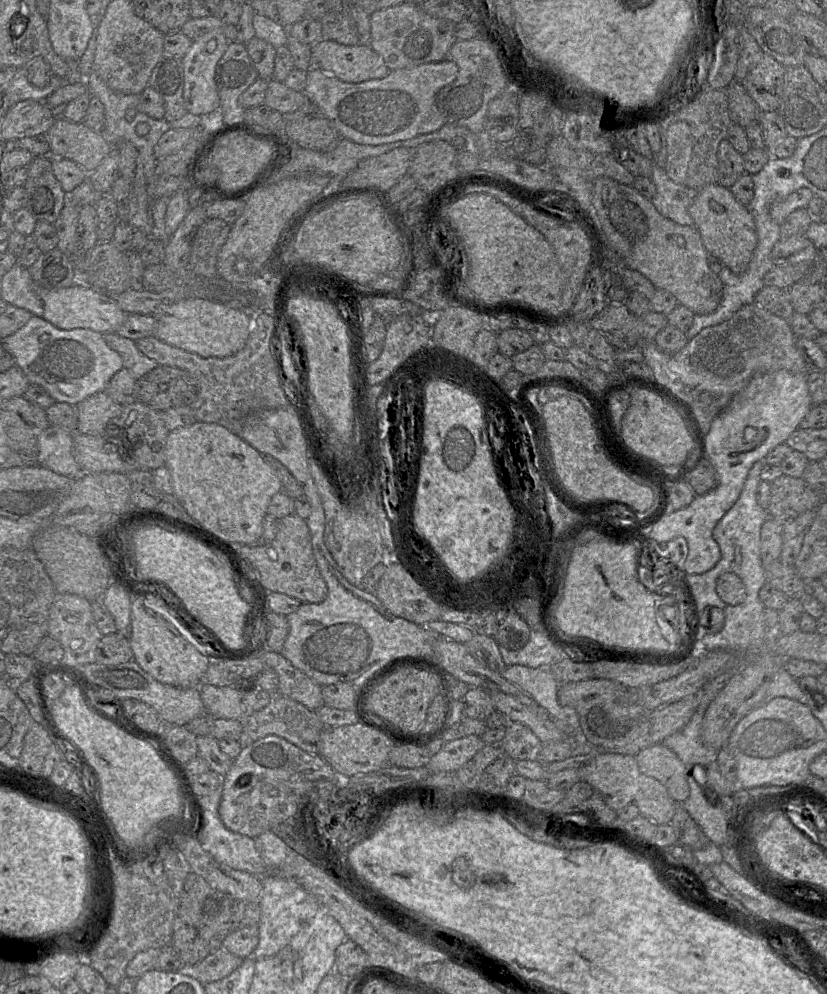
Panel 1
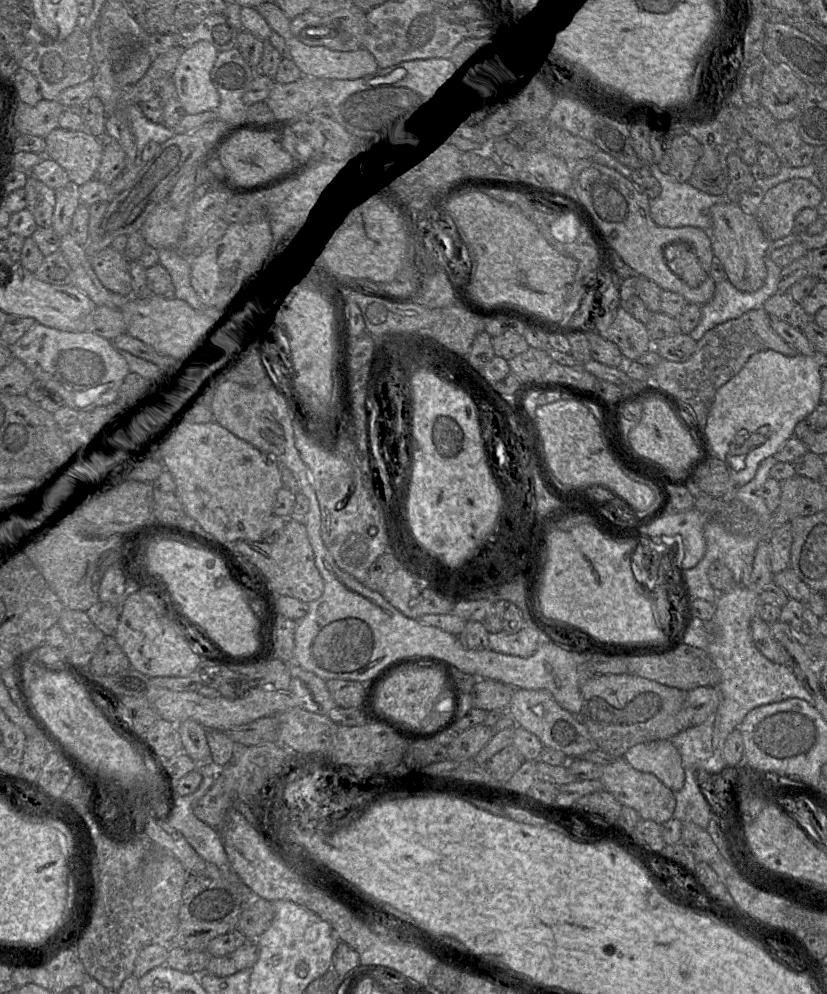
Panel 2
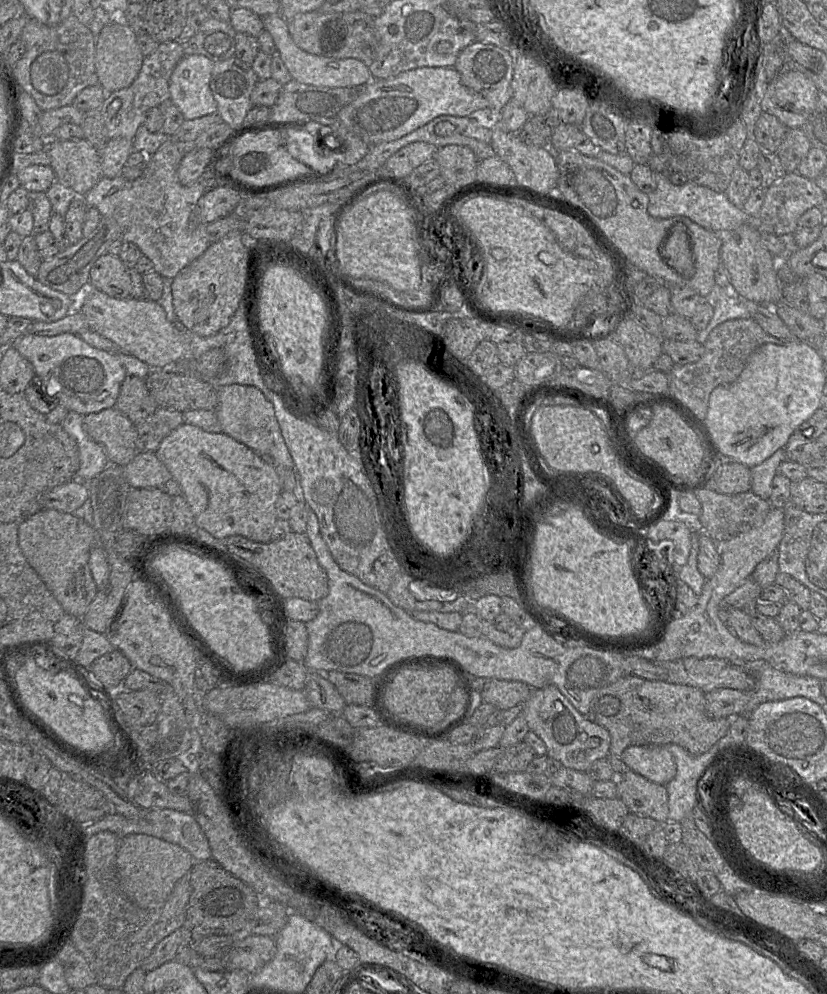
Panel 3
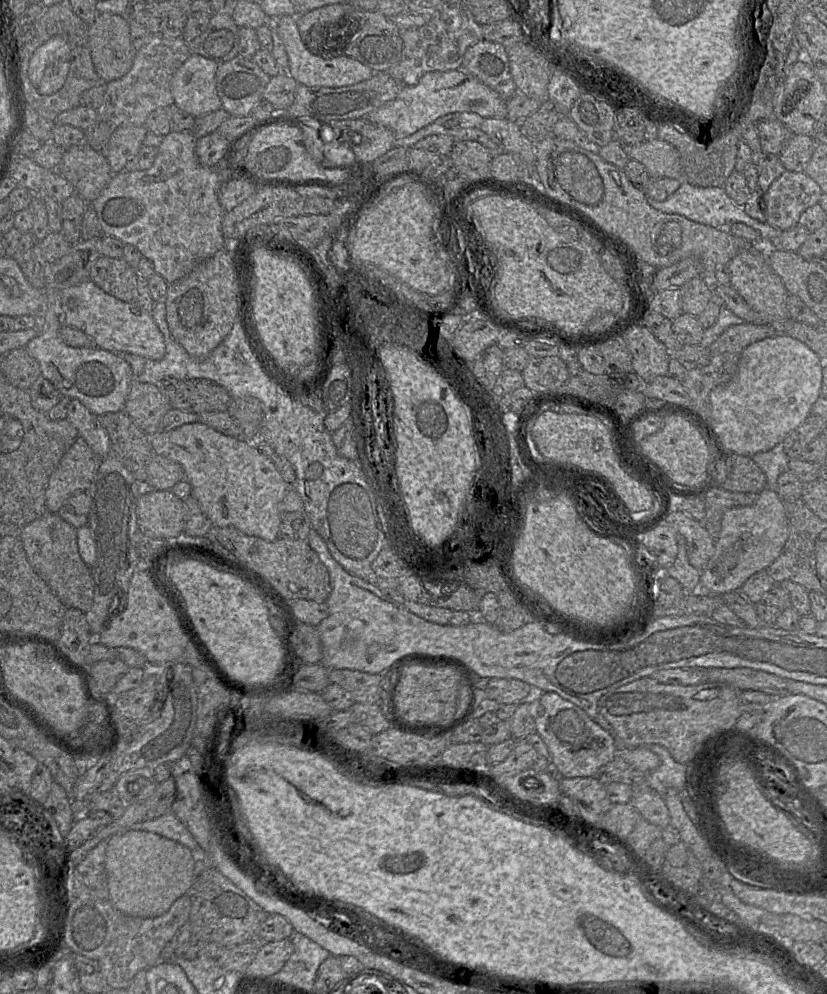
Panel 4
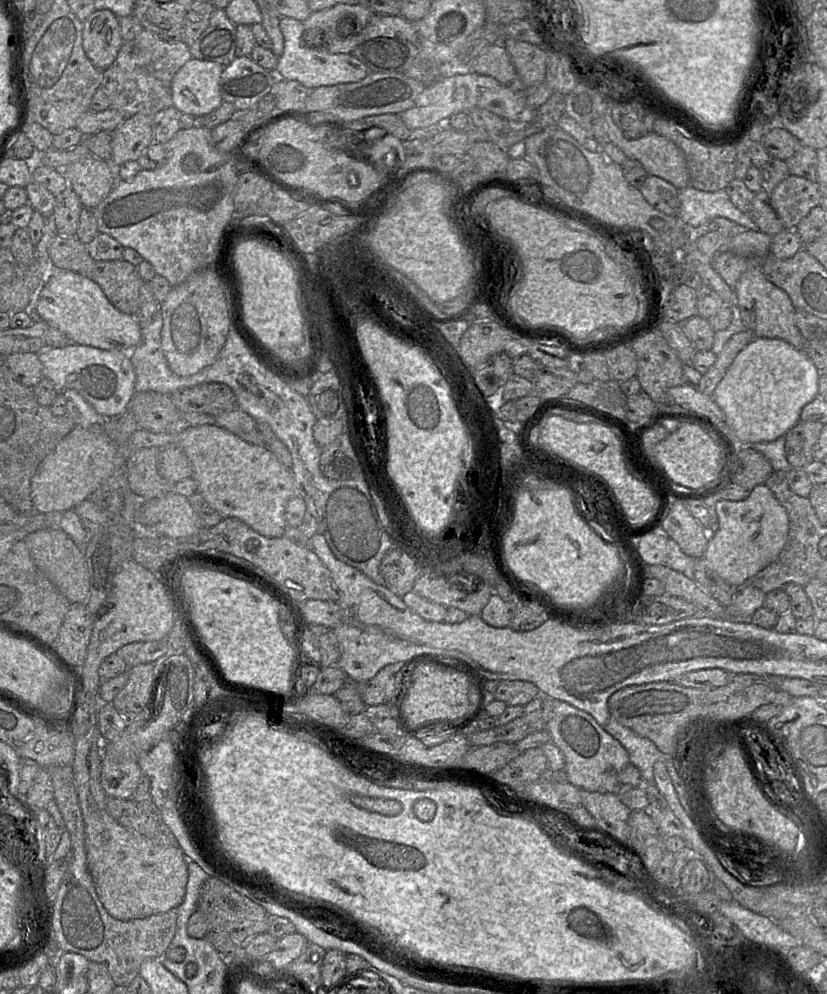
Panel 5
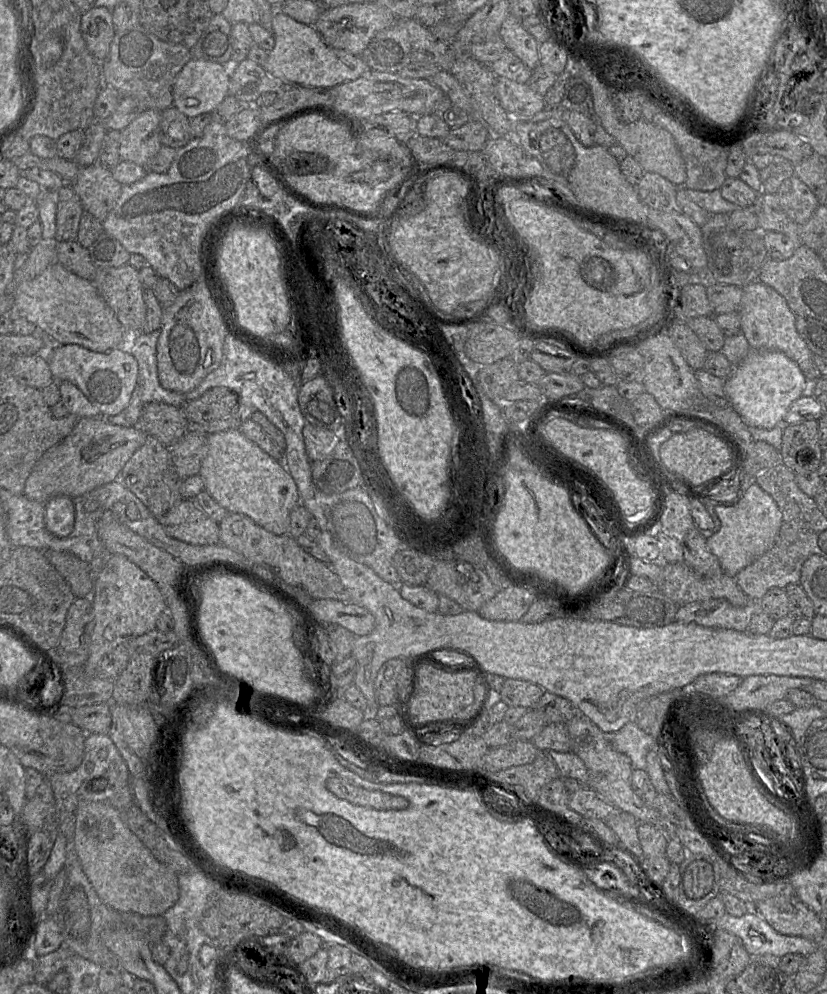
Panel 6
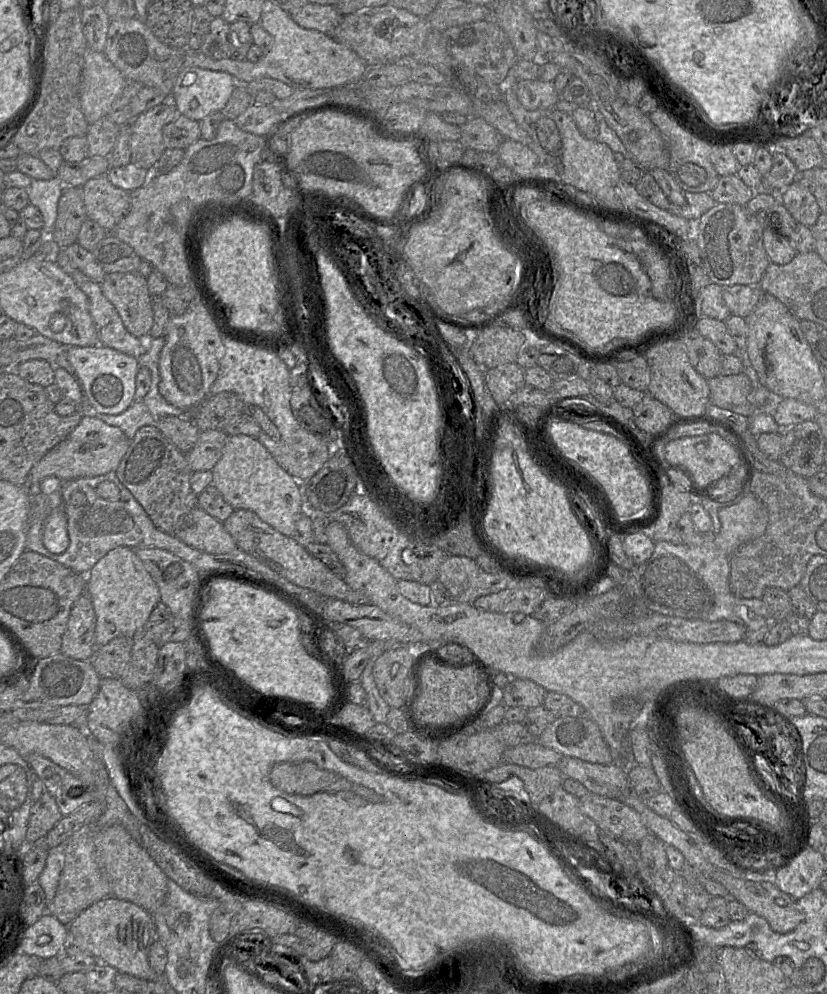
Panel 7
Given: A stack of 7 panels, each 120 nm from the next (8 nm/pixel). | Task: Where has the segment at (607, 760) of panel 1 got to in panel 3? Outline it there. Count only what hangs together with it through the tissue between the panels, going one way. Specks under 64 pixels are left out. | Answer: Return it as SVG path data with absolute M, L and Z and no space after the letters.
M629 770L622 776L616 776L617 798L619 798L628 808L630 813L642 817L650 817L659 824L668 821L668 794L665 785L656 784L643 776Z

